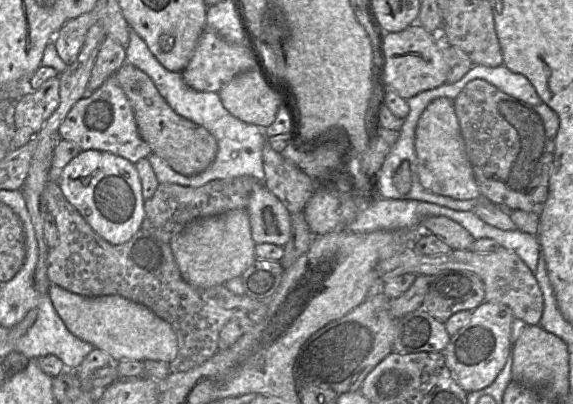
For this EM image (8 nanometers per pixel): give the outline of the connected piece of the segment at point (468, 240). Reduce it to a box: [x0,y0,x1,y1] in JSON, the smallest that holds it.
[420,217,475,250]

